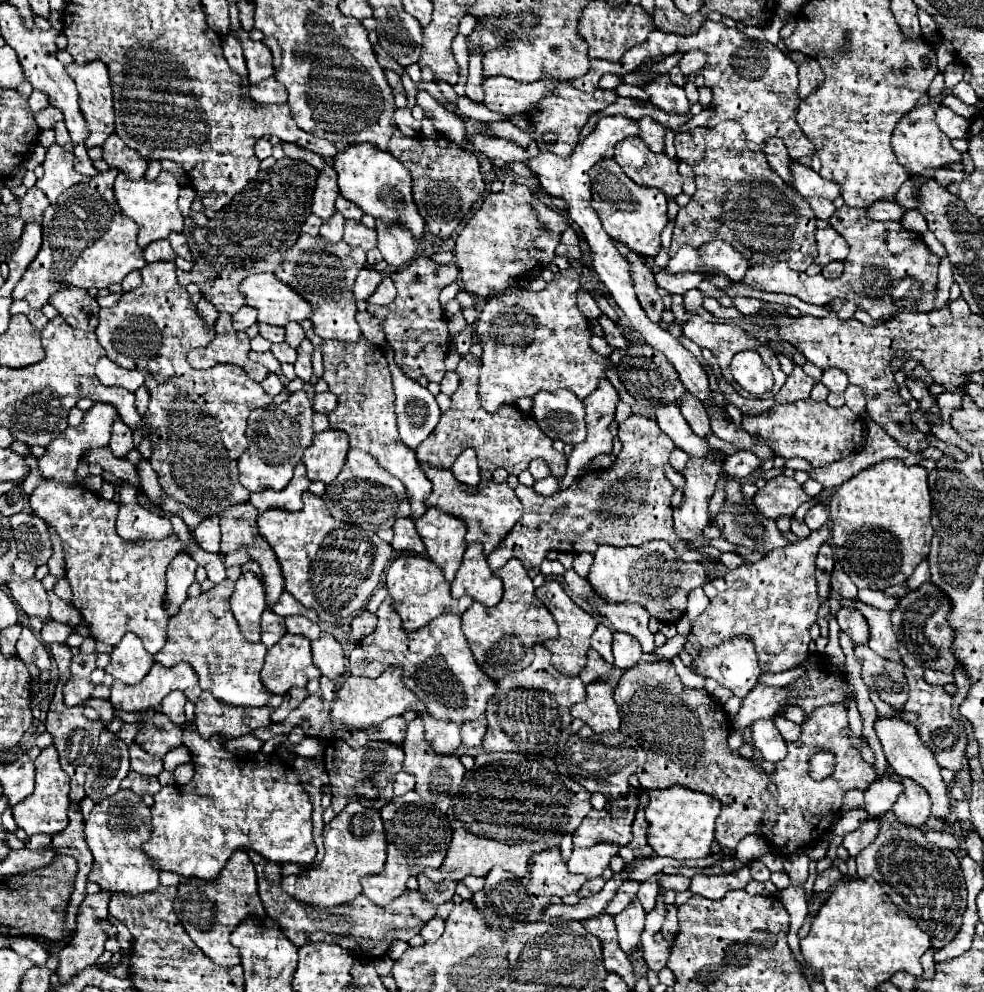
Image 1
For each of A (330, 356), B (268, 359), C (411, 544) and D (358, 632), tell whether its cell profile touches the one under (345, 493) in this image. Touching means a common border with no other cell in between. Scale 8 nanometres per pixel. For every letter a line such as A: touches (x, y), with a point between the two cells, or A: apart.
A: touches (388, 472)
B: apart
C: touches (398, 518)
D: apart

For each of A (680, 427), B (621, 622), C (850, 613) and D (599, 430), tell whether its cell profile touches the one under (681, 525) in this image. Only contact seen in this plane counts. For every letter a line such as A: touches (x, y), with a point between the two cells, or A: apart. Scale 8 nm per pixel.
A: touches (699, 458)
B: apart
C: apart
D: apart

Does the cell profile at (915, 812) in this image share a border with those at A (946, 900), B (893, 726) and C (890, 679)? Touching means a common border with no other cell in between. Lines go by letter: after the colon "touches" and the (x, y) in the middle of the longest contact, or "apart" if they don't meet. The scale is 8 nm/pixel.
A: touches (903, 822)
B: touches (923, 788)
C: apart

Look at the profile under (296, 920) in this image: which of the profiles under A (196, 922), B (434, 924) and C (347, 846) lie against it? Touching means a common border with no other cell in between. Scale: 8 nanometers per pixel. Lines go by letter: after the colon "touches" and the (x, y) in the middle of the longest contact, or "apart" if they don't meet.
A: touches (256, 881)
B: touches (426, 922)
C: touches (305, 903)

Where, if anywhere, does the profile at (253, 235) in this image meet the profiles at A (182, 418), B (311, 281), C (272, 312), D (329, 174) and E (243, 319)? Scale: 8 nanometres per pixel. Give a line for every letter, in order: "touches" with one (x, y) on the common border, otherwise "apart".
A: touches (178, 280)
B: touches (285, 253)
C: touches (245, 277)
D: touches (313, 191)
E: touches (238, 310)

